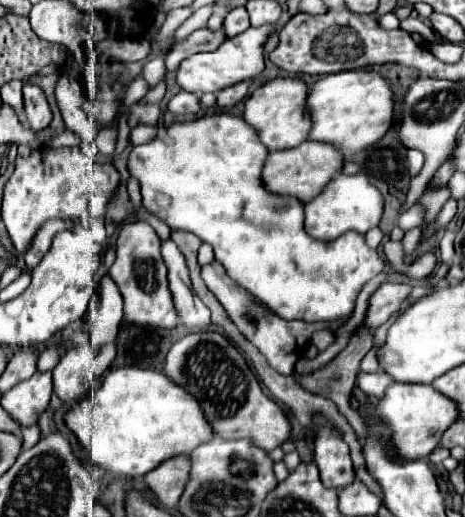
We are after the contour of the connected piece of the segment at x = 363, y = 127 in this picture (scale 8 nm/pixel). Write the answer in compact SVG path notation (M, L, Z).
M352 70L328 74L310 86L308 106L312 112L310 138L350 152L360 152L382 140L394 122L394 92L388 78L378 72Z

